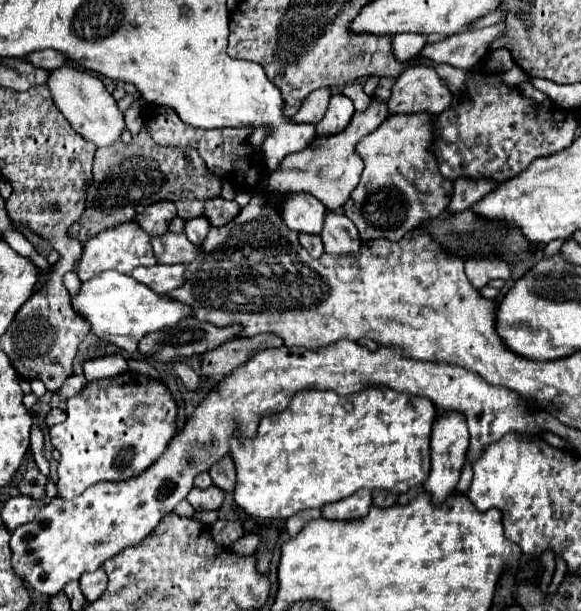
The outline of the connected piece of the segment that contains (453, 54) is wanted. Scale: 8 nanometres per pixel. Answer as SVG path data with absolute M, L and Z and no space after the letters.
M498 22L488 28L474 28L462 34L448 36L440 42L426 44L422 56L434 60L436 64L450 64L460 70L472 70L488 52L492 42L506 30L504 22Z

